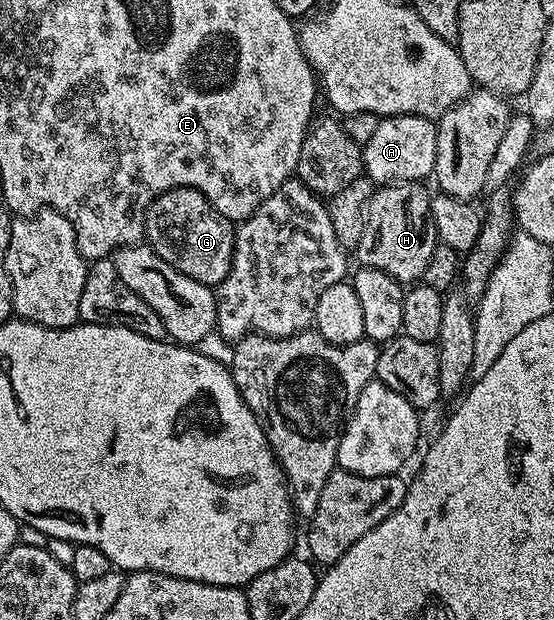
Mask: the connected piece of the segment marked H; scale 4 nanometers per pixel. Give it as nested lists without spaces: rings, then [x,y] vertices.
[[[422,182],[384,184],[374,191],[366,203],[364,234],[356,249],[361,267],[384,270],[384,274],[392,274],[403,286],[421,281],[424,266],[428,266],[432,250],[440,243],[432,222],[432,192],[426,186]]]

